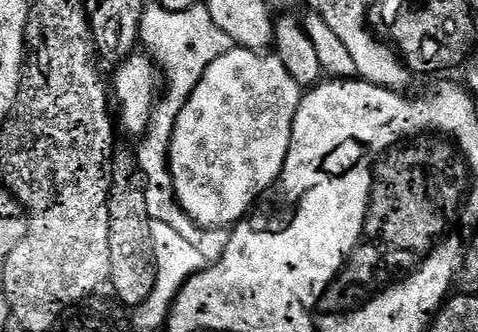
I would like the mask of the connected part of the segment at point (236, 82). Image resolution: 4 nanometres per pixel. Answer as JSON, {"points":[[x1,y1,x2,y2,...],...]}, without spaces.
{"points":[[232,47,225,55,221,55,221,59,213,59,213,63,209,63,205,75,201,75,201,83,197,83,197,87,193,91,193,95,189,95,181,115,177,115,171,140,171,174,173,175,175,198,181,203,183,210,189,215,189,219,193,219,203,229,230,230,250,214,260,198,274,186,281,175,291,142,293,119,297,115,300,100,301,86,297,83,297,79,293,79,293,75,289,75,289,71,285,71,285,63,270,52]]}

